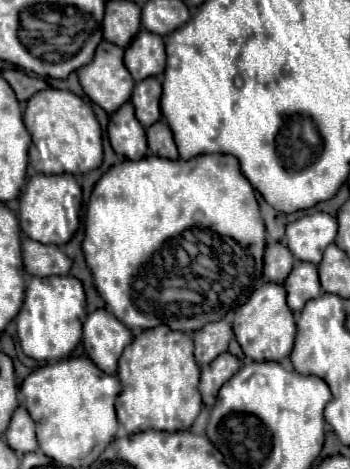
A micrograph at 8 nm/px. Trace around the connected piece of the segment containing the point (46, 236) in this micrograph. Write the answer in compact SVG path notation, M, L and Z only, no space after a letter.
M34 175L28 179L20 195L20 229L38 243L66 245L78 229L78 205L82 205L82 189L74 175Z

